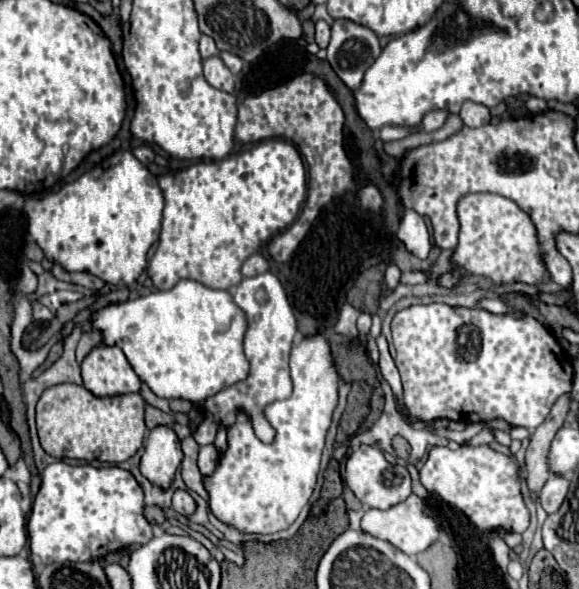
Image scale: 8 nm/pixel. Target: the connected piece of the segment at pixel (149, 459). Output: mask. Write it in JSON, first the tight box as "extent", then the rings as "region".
{"extent":[141,427,183,489],"region":[[[155,427],[149,433],[149,443],[141,457],[141,473],[147,477],[155,487],[169,489],[177,469],[181,467],[183,451],[181,443],[171,427]]]}

